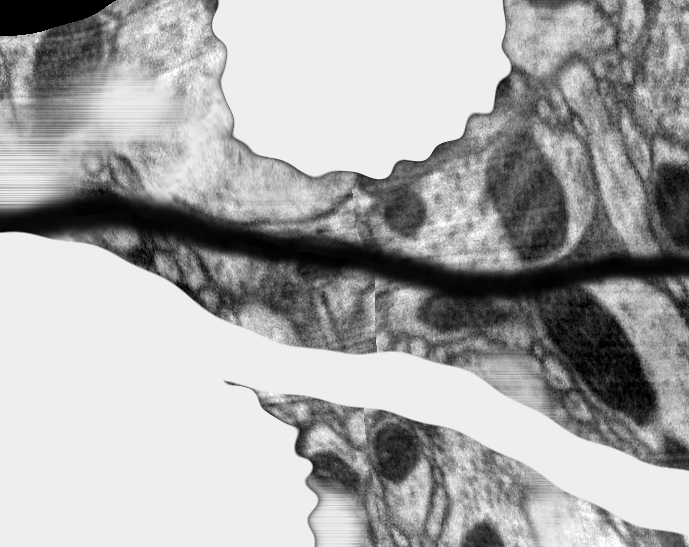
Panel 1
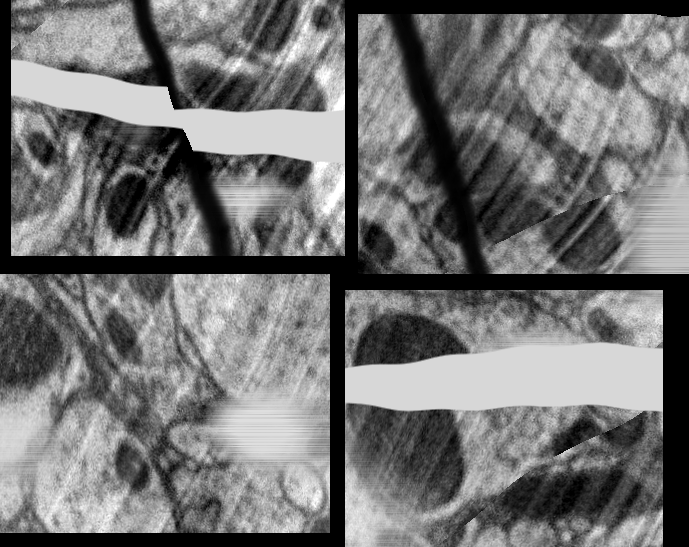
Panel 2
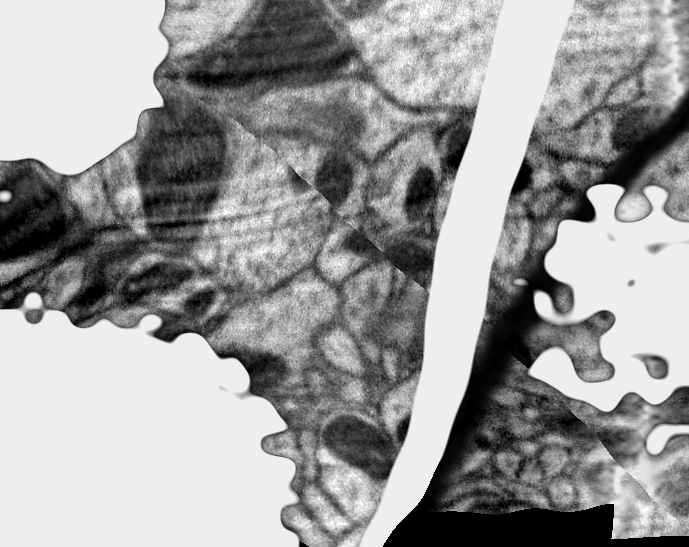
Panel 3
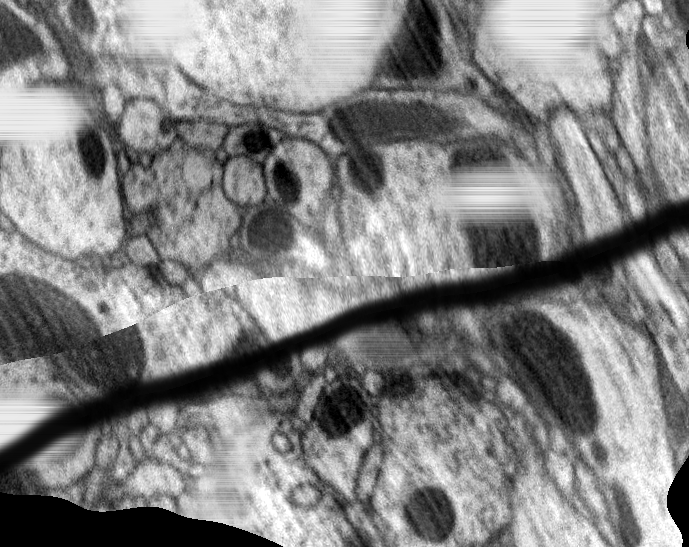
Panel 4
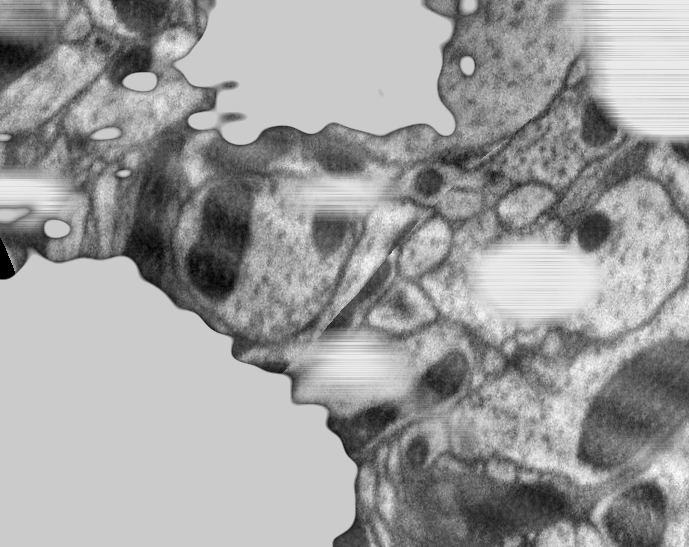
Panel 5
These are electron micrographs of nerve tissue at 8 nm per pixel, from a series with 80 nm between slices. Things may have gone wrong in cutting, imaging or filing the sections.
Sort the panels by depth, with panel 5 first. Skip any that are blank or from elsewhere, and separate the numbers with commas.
5, 2, 4, 1, 3

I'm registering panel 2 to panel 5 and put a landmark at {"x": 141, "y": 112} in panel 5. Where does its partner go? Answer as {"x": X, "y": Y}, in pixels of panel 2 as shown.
{"x": 606, "y": 127}

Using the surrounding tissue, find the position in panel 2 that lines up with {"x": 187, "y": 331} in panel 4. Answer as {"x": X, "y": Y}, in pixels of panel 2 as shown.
{"x": 516, "y": 421}

